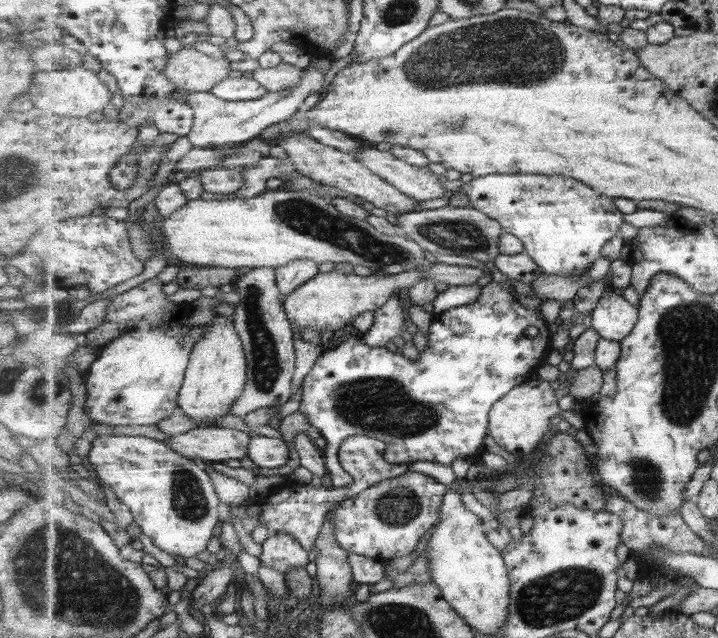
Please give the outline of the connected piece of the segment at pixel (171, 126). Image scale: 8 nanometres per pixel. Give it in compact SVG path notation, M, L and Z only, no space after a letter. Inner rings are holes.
M176 95L172 98L152 98L139 106L125 102L119 118L131 128L155 123L162 133L185 136L191 132L195 109L181 95Z

